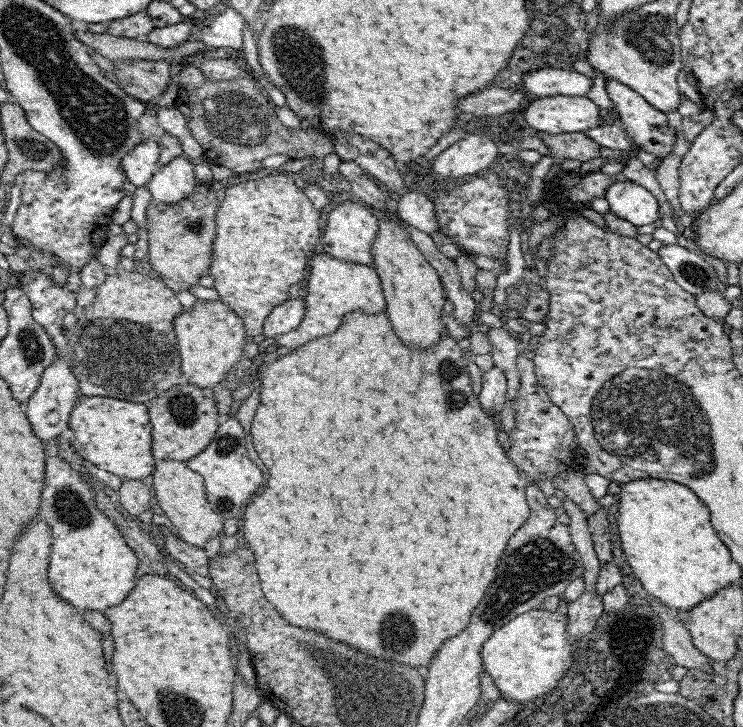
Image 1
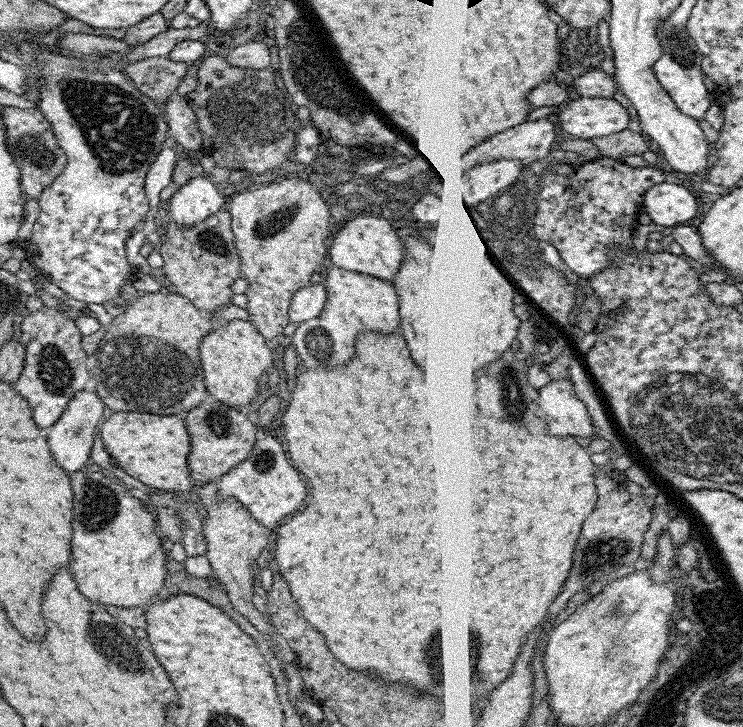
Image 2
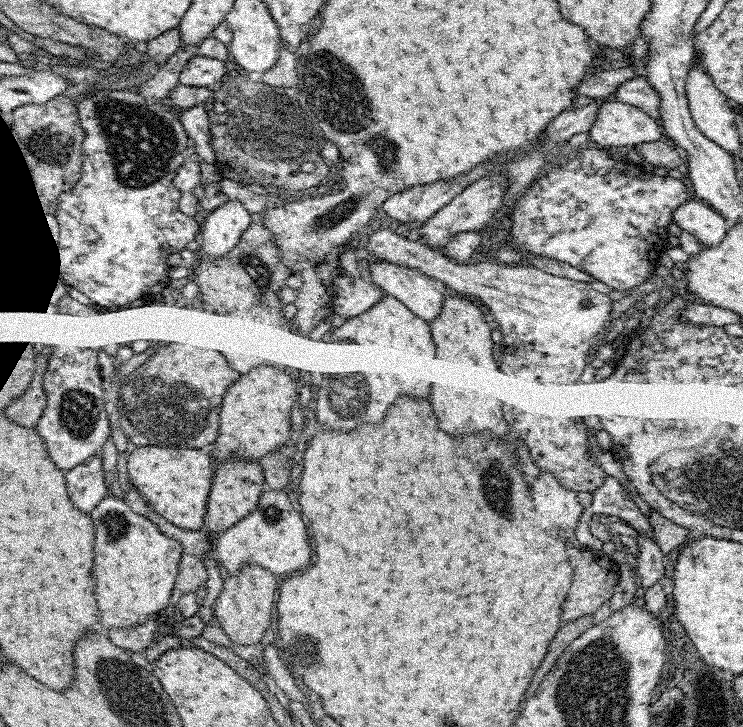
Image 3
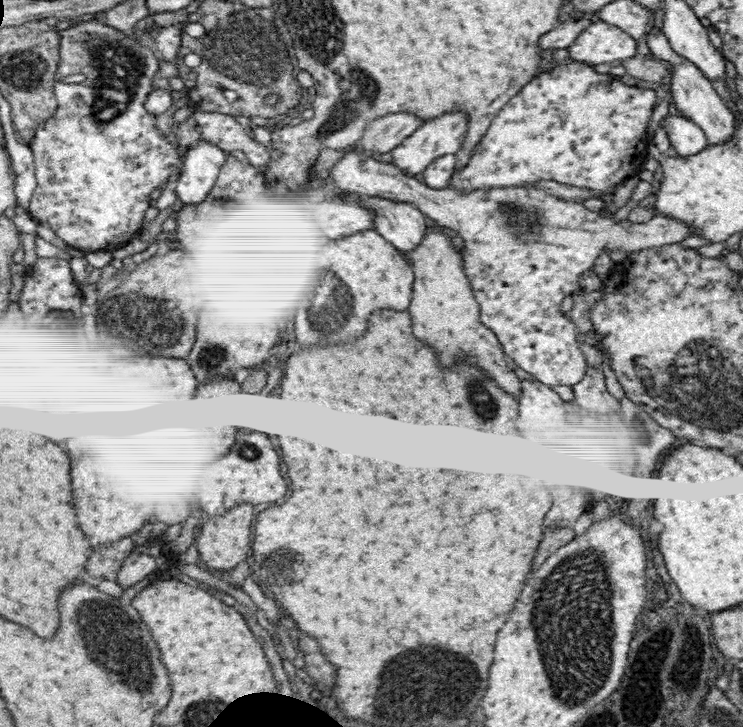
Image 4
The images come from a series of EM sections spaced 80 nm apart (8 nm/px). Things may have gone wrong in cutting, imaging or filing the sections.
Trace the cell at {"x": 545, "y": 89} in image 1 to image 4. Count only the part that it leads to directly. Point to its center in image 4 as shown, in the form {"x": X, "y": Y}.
{"x": 632, "y": 18}

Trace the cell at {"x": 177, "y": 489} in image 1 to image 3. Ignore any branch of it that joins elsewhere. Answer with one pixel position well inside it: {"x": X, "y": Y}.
{"x": 245, "y": 609}

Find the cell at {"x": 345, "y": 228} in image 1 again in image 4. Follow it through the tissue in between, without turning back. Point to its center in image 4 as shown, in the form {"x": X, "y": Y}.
{"x": 403, "y": 226}

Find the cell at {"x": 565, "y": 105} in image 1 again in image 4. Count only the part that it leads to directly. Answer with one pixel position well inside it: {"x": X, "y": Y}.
{"x": 598, "y": 44}

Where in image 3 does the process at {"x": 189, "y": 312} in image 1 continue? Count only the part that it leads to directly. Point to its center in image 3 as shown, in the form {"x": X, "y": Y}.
{"x": 256, "y": 420}

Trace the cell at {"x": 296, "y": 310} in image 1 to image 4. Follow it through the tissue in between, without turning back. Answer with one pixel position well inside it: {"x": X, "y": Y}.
{"x": 335, "y": 221}

